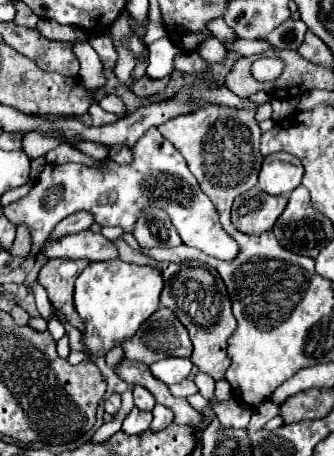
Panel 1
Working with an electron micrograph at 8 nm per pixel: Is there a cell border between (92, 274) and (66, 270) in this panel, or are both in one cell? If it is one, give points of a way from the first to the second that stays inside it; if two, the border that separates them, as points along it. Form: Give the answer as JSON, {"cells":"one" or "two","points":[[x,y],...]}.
{"cells":"two","points":[[83,334],[86,332],[86,327],[81,316],[77,313],[74,304],[74,284],[77,277],[79,277],[83,269],[90,262]]}

